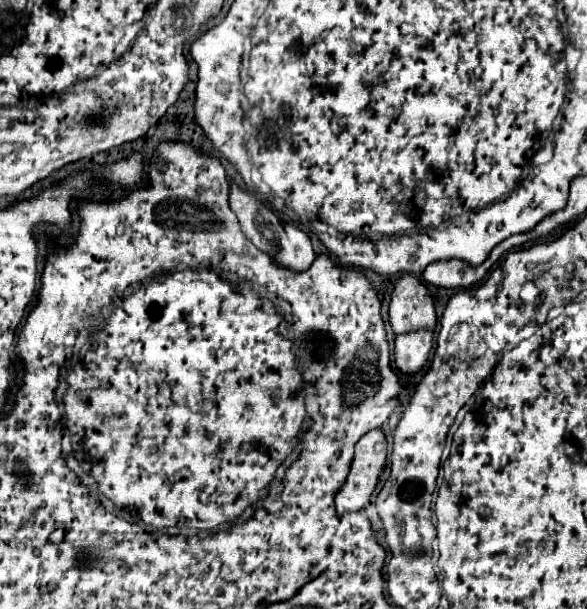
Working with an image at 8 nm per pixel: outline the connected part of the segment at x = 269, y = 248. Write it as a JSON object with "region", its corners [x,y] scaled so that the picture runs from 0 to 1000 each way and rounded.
{"region":[[[392,296],[392,338],[399,345],[399,351],[409,361],[409,371],[416,378],[416,384],[453,417],[460,417],[477,437],[497,440],[497,443],[521,443],[532,427],[535,427],[535,411],[532,411],[532,397],[528,391],[504,371],[480,365],[470,351],[463,351],[463,342],[443,328],[436,319],[426,319],[419,312],[412,312],[399,296]]]}

